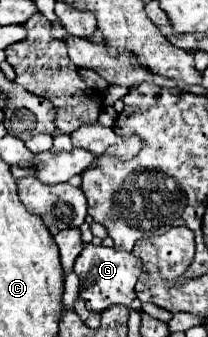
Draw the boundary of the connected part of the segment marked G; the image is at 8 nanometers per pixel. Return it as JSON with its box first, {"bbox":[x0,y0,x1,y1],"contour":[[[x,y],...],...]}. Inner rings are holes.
{"bbox":[74,243,142,313],"contour":[[[84,243],[84,249],[74,263],[74,273],[80,277],[80,283],[82,283],[80,297],[84,299],[86,307],[90,311],[98,311],[98,313],[108,309],[110,305],[126,305],[128,307],[136,297],[134,285],[136,285],[136,279],[140,273],[140,265],[142,263],[132,253],[118,251],[114,247]]]}

